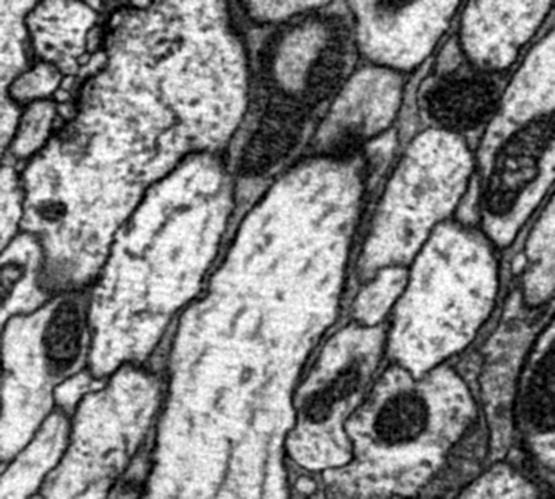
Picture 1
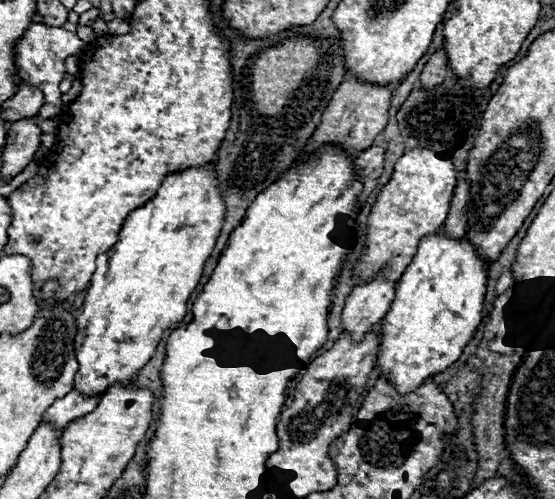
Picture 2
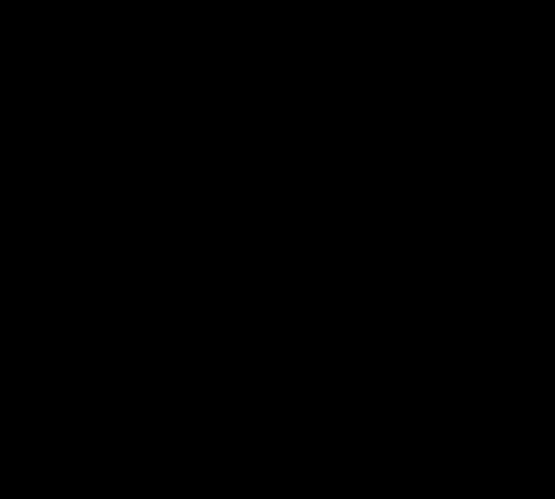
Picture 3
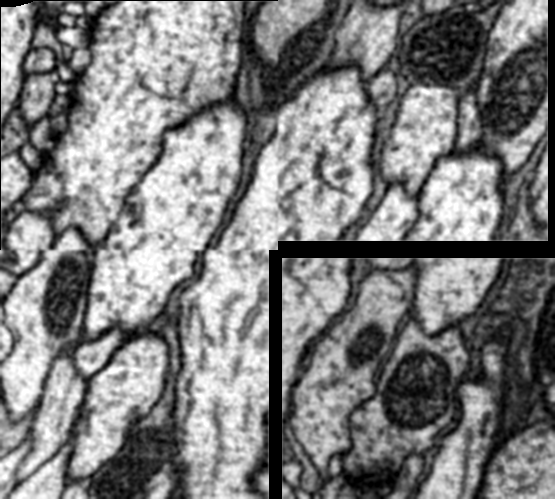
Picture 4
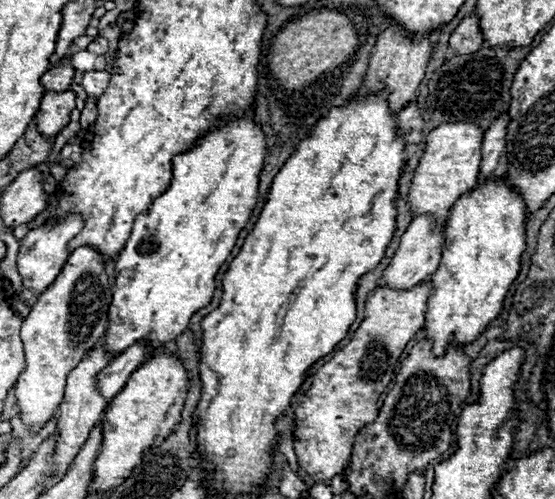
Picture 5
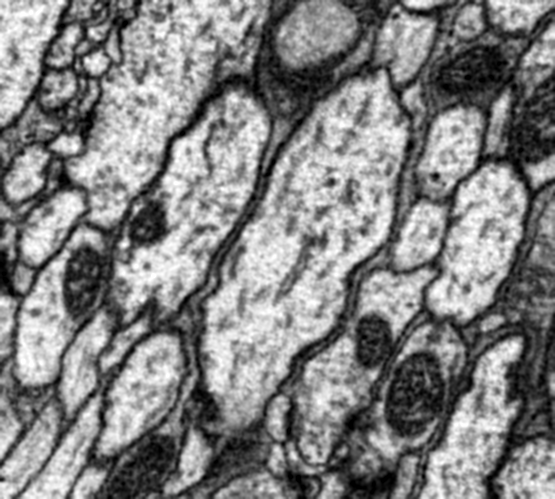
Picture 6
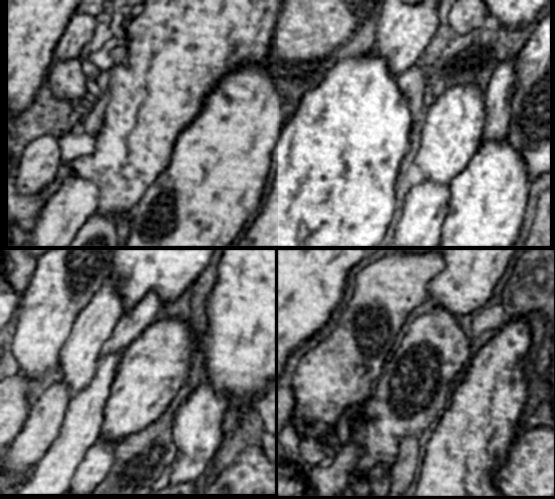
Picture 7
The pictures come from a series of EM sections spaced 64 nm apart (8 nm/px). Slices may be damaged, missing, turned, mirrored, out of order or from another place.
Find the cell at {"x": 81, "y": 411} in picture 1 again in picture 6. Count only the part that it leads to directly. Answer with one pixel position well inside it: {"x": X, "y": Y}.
{"x": 146, "y": 391}

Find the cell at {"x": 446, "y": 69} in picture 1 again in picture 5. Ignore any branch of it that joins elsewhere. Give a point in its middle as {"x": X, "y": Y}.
{"x": 467, "y": 38}

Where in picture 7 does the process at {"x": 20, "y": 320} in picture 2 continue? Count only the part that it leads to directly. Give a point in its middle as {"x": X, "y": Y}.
{"x": 67, "y": 211}

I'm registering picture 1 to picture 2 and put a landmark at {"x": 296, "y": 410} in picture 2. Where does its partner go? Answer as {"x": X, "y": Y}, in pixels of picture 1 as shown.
{"x": 312, "y": 386}

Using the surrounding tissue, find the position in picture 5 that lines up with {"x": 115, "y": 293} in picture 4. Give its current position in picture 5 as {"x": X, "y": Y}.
{"x": 132, "y": 319}

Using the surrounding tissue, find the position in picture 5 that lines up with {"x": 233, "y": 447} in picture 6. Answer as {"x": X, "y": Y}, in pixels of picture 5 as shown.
{"x": 241, "y": 461}

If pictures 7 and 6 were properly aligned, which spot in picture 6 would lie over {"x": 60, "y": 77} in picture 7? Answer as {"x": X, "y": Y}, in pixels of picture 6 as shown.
{"x": 53, "y": 81}

